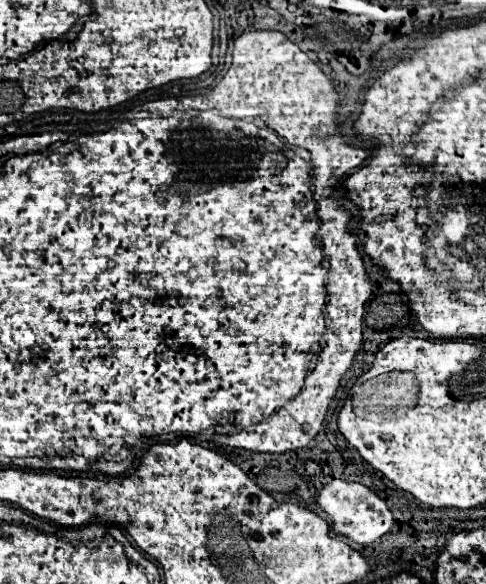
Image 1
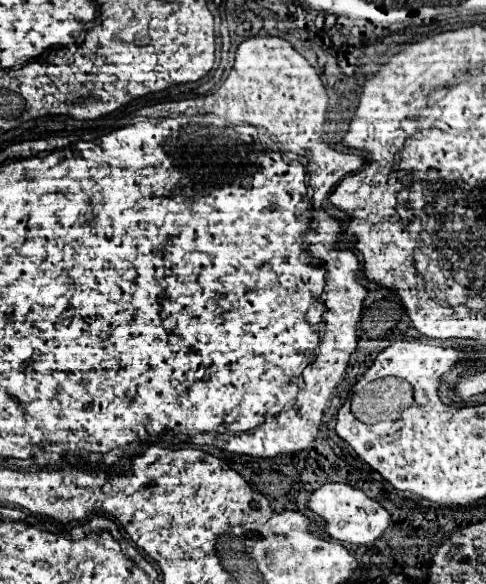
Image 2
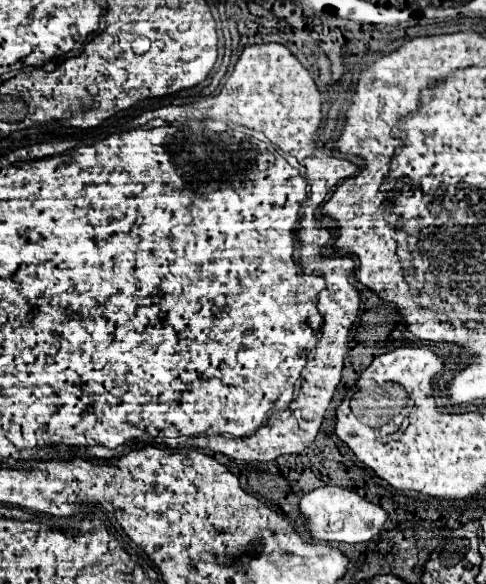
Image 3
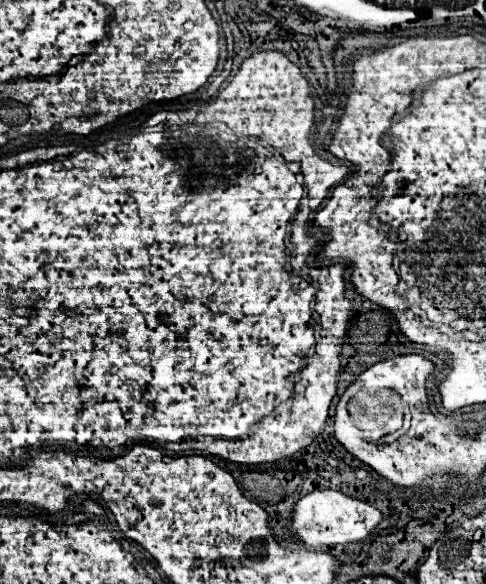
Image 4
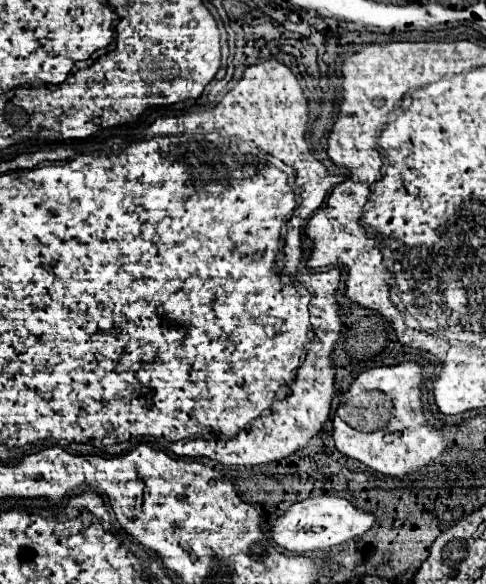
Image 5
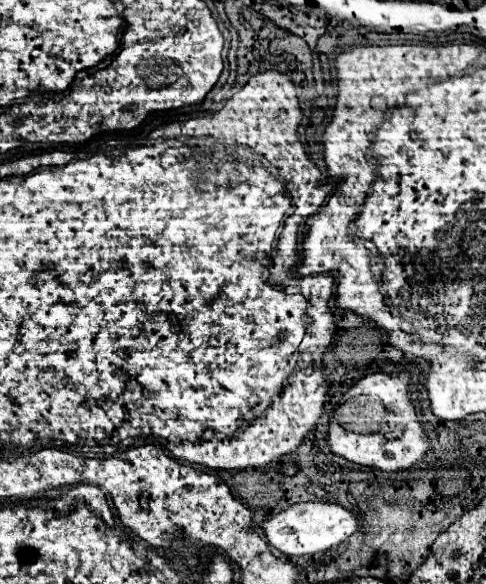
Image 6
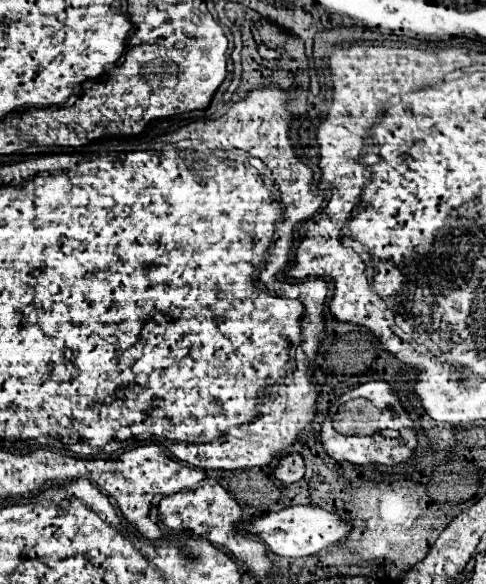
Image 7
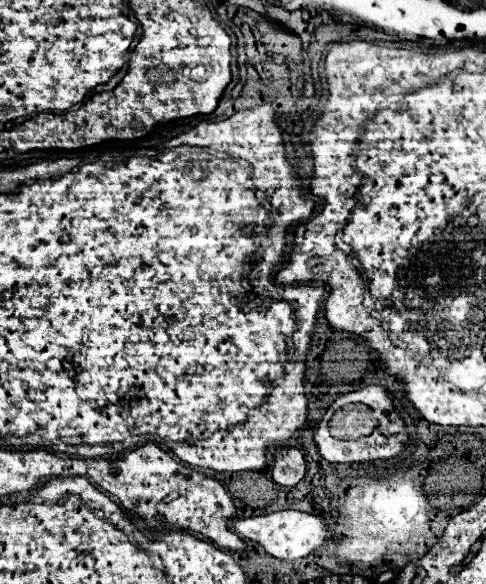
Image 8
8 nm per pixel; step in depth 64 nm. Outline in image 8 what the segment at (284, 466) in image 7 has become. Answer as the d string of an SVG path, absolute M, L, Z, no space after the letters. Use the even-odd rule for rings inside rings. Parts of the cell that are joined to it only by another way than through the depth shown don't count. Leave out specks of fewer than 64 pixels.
M280 448L272 468L272 478L280 486L296 486L306 472L306 460L298 448Z

